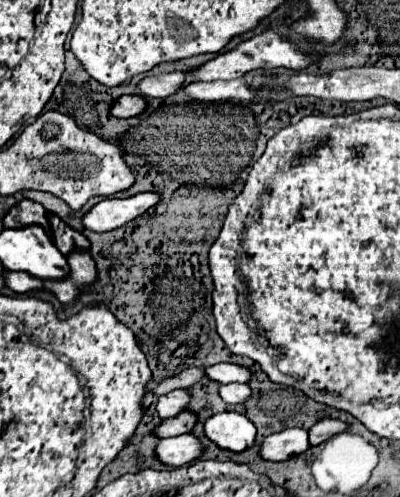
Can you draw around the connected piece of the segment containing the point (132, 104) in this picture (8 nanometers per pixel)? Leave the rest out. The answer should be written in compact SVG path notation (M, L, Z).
M123 95L113 107L111 113L115 117L135 117L147 109L147 99L143 95Z

